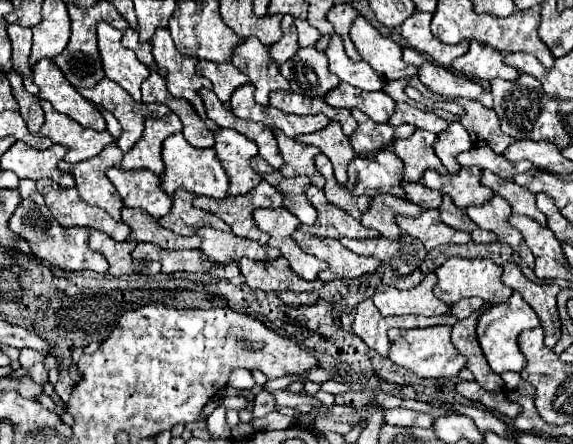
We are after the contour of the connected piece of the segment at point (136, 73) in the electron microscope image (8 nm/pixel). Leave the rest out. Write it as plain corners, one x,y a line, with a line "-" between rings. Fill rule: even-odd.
107,22
97,24
97,48
107,78
115,80
135,100
141,100
141,84
149,76
149,68
137,60
137,56
121,46
123,32

